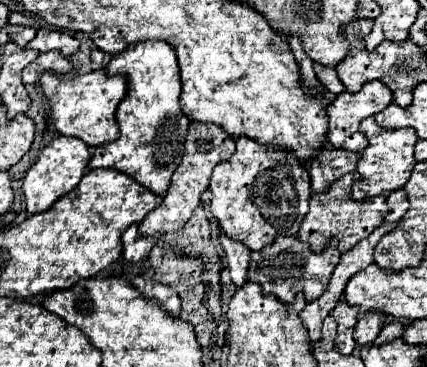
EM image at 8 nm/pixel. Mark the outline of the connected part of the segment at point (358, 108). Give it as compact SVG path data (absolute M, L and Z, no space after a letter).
M376 80L366 82L360 92L354 92L354 94L342 92L342 94L338 94L338 96L326 106L326 114L328 114L328 122L330 122L330 128L328 128L328 134L326 134L328 142L330 142L334 148L342 148L342 150L350 150L350 152L362 152L362 150L366 148L368 140L366 140L366 136L358 130L360 122L362 122L364 118L374 116L376 112L384 110L390 102L392 102L392 92L390 92L390 88L384 86L382 82L376 82Z

